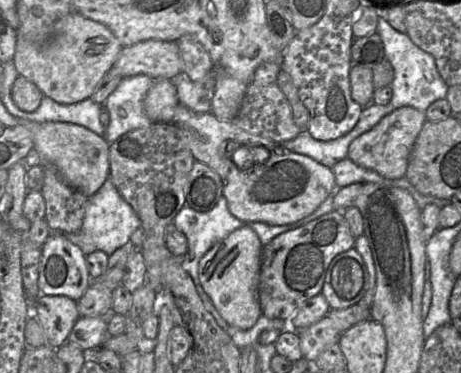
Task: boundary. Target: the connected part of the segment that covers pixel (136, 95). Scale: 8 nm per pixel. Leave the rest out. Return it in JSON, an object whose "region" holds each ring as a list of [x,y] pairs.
{"region":[[[144,74],[123,77],[103,106],[108,110],[109,122],[104,135],[110,144],[123,134],[148,127],[152,121],[144,112],[143,99],[153,80]]]}

